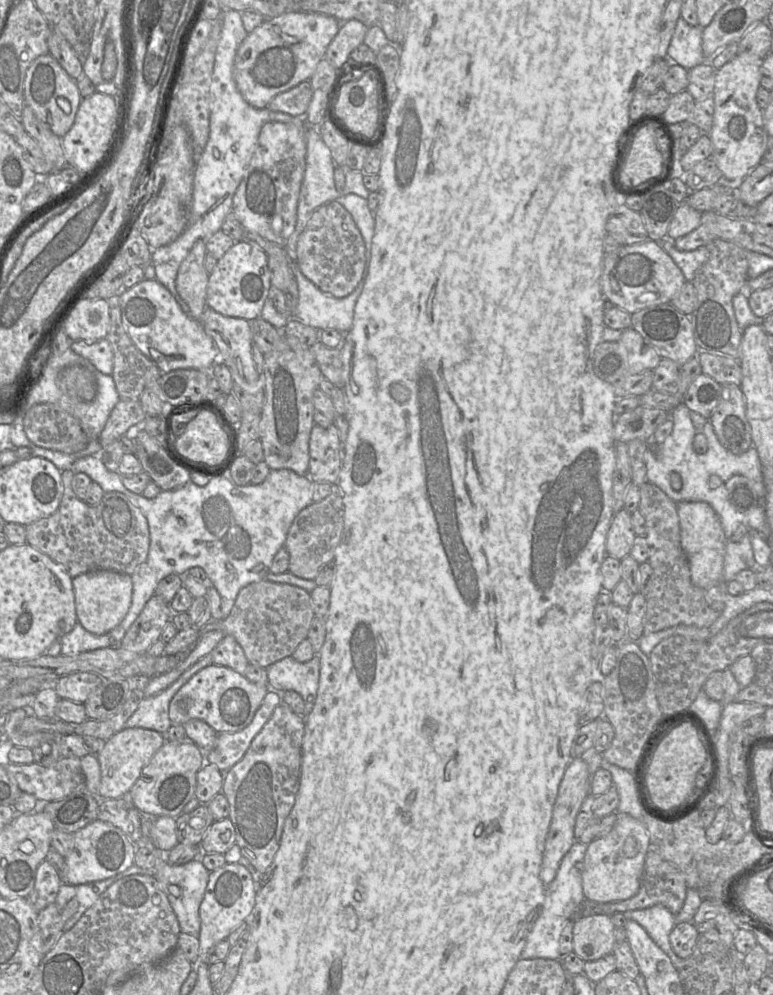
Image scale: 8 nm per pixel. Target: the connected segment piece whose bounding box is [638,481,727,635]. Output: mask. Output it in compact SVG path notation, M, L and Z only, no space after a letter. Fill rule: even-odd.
M649 481L639 489L638 511L646 521L647 562L653 570L651 590L646 595L643 635L681 624L699 628L711 626L724 610L725 585L702 589L692 584L689 563L681 546L677 503Z

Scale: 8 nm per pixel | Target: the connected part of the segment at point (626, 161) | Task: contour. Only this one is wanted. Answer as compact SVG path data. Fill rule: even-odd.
M651 126L641 128L634 136L630 149L617 162L618 181L622 189L637 187L661 171L662 153Z

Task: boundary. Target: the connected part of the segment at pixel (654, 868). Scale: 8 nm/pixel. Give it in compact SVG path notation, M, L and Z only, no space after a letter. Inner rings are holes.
M648 850L645 858L644 872L638 892L631 898L616 902L591 902L587 904L587 912L590 914L612 915L615 912L627 912L631 910L644 909L654 905L663 905L671 913L677 915L681 910L687 893L687 884L684 873L674 864L664 860L654 850Z

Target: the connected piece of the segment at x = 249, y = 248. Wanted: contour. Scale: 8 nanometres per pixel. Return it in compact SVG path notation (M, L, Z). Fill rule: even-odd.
M238 241L218 260L210 274L206 304L224 316L251 321L260 317L270 287L268 255L250 241Z

